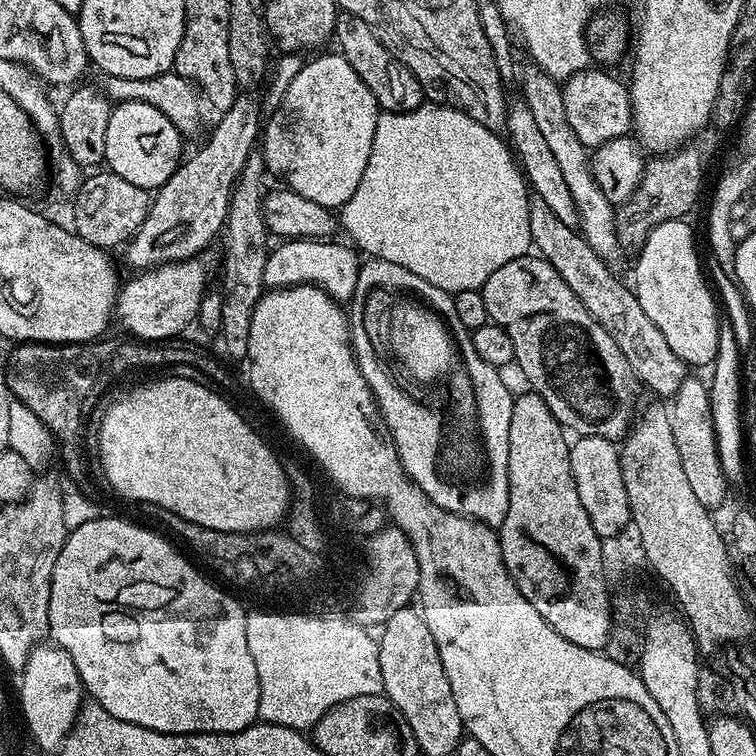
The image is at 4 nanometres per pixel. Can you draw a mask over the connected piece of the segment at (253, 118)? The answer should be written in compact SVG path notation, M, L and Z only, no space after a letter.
M248 94L237 95L236 101L230 106L230 110L219 113L216 125L208 136L208 144L204 144L192 160L185 159L170 174L170 178L162 187L155 189L151 197L148 213L142 222L142 226L135 236L128 241L128 264L132 270L147 270L157 268L159 264L168 264L172 260L191 260L197 257L202 248L206 247L216 235L221 235L228 217L228 204L231 202L232 189L236 185L243 164L247 156L257 147L262 136L262 109L256 100L252 101Z

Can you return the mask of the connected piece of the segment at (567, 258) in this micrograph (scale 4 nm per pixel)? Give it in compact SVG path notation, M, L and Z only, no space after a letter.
M529 195L528 217L532 248L548 260L550 266L558 270L558 274L562 274L562 282L566 282L566 286L570 286L570 290L578 294L582 306L586 306L586 310L590 310L590 314L594 314L594 318L604 327L606 334L610 334L610 338L618 342L618 350L626 354L626 362L630 362L641 385L647 391L649 388L656 398L675 396L678 386L689 379L689 365L684 364L682 358L674 354L674 350L670 350L662 330L658 330L658 326L654 326L654 322L646 318L642 302L638 302L635 291L629 285L627 288L612 273L615 271L606 262L602 262L602 258L594 254L594 250L590 250L579 231L573 225L562 222L562 218L558 218L558 214L554 214L554 210L550 210L550 206L546 206L540 196Z

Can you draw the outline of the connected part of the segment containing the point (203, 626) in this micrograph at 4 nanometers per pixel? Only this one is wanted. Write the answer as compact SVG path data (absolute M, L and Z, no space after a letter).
M101 514L96 520L85 522L77 529L69 531L67 538L62 546L62 554L58 554L58 562L54 562L54 574L50 582L50 614L48 615L48 636L51 643L56 647L66 650L66 654L70 654L70 658L74 662L74 666L80 674L80 680L84 683L84 691L95 703L102 706L102 710L106 710L114 718L118 718L122 722L134 722L134 726L146 726L146 730L158 730L166 734L182 734L183 732L239 732L243 734L247 728L253 727L257 723L259 717L259 678L257 667L254 664L250 654L250 649L246 642L247 618L249 613L244 610L243 606L231 596L231 591L223 592L216 584L211 584L182 553L176 548L171 548L162 537L156 532L151 532L148 528L139 528L136 524L131 524L128 520L119 520L116 516L107 516Z

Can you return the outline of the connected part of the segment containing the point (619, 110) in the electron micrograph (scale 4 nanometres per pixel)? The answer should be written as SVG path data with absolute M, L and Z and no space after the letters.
M589 66L583 72L575 72L562 84L566 118L570 118L570 126L574 129L574 134L578 134L578 142L582 142L589 150L601 148L606 142L632 132L632 99L628 93L628 84L625 81L615 80L608 72L611 71Z

